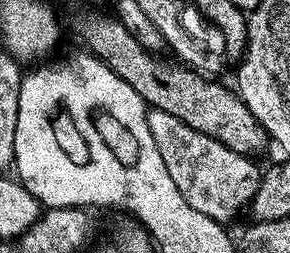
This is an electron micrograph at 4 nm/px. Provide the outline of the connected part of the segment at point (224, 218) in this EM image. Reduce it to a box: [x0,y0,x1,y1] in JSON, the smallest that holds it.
[146,109,262,225]

